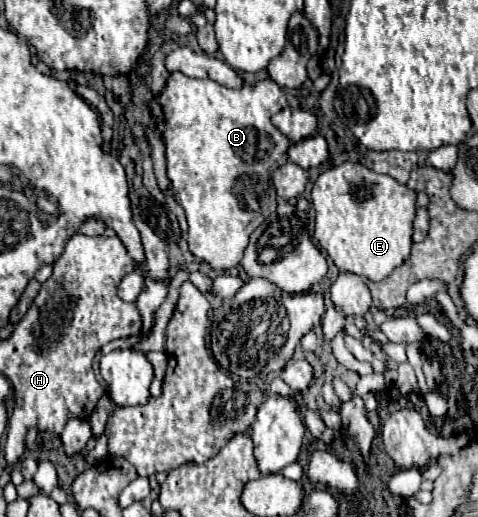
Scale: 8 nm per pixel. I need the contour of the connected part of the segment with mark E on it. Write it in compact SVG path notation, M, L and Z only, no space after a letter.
M345 162L325 170L317 178L311 202L315 208L313 238L341 272L383 280L409 258L415 192L391 176L377 174L357 162Z

